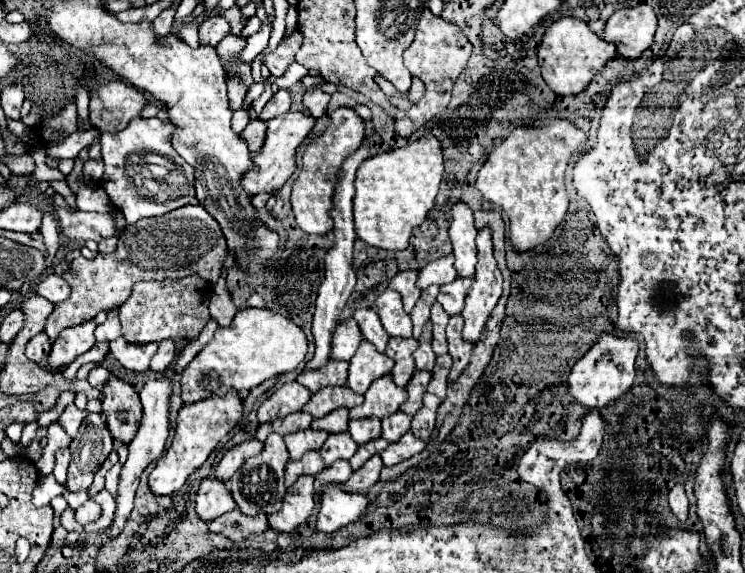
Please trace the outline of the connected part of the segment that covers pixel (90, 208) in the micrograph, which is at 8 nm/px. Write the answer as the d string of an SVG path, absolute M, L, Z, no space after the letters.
M81 186L77 192L77 208L83 212L115 212L109 206L109 198L105 198L105 190Z

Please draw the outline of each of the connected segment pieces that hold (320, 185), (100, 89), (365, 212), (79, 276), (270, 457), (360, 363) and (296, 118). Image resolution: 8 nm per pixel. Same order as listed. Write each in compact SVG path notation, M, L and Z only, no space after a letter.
M337 108L331 114L331 124L325 128L321 136L317 136L303 152L303 166L299 176L293 182L291 206L299 228L307 234L327 234L333 228L333 220L329 218L331 194L335 186L335 174L341 168L341 162L357 150L357 146L365 140L365 124L357 116L353 108Z
M109 82L101 84L95 90L91 90L91 102L89 102L89 118L93 126L101 132L119 132L123 130L131 118L141 114L141 108L147 104L143 92L137 88L125 84L125 82Z
M421 136L405 148L389 150L361 162L355 178L353 218L357 238L367 246L383 250L405 250L411 230L421 226L443 178L443 152L435 136Z
M183 206L181 210L173 210L173 214L163 214L161 218L141 218L121 232L115 252L97 254L93 260L83 256L73 260L71 268L63 274L71 286L71 296L65 302L55 304L45 322L45 332L55 340L61 330L87 322L99 312L119 308L129 298L133 284L141 280L177 280L189 274L199 274L213 284L221 274L225 256L225 236L203 206Z
M271 432L269 438L265 440L265 448L261 450L261 454L247 458L243 462L243 466L227 480L227 486L237 502L237 508L243 514L257 514L257 512L265 512L271 514L273 510L281 508L281 496L285 494L285 484L283 484L283 472L285 472L285 464L289 460L285 442L281 434Z
M363 340L355 352L355 356L349 360L349 388L357 394L365 394L373 380L379 376L385 376L393 368L393 360L387 354L377 352L377 348Z
M287 112L267 122L263 146L253 154L253 164L257 166L257 170L249 170L241 176L241 186L249 194L249 198L253 198L259 192L267 192L275 196L283 188L283 184L295 172L295 150L307 138L313 126L315 126L315 118L311 118L305 112Z

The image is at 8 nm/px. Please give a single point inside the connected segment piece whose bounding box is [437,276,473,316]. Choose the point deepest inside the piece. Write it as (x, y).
(452, 295)

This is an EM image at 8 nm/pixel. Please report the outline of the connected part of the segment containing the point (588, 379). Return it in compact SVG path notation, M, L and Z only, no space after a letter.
M603 332L595 344L587 350L587 354L577 360L569 374L569 394L583 406L607 406L623 392L633 386L635 378L635 358L639 352L639 342L631 336L613 336Z

